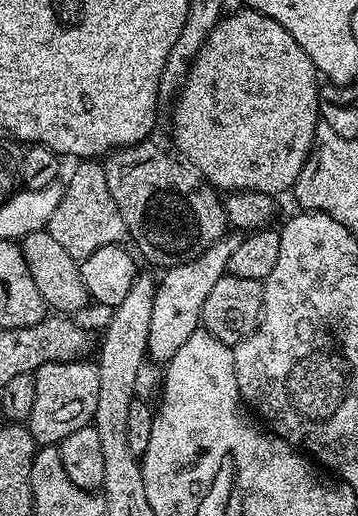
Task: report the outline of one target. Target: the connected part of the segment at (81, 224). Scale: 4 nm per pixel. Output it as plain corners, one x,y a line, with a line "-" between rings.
82,160
75,166
78,167
71,172
70,179
65,179
60,204
57,205
56,212
52,212
52,220
48,229
52,240
58,241
64,248
64,252
68,252
68,256
81,260
92,256
96,248
119,245
127,237
127,232
124,220
116,208
116,200
112,200
112,192
108,192
105,165
98,160

